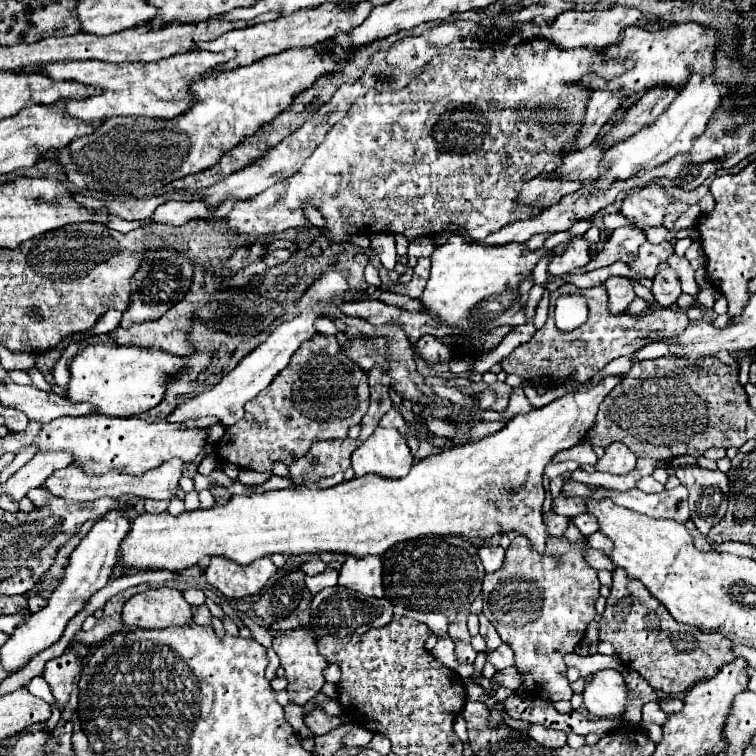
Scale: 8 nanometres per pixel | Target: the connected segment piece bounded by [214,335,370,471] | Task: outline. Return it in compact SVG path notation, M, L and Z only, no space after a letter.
M316 335L310 339L310 343L302 343L302 347L292 355L288 367L282 369L264 391L244 405L244 417L226 429L214 447L214 455L220 463L232 463L240 469L252 471L270 471L276 461L292 465L296 459L306 455L316 441L346 439L348 429L362 421L368 409L368 399L368 375L358 371L358 367L354 367L354 363L342 355L338 337Z

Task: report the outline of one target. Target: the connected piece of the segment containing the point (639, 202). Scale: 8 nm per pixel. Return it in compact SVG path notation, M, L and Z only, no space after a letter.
M644 187L636 193L630 193L628 199L624 199L620 213L630 221L632 227L640 229L644 233L646 227L662 227L664 215L668 207L668 193L666 187Z

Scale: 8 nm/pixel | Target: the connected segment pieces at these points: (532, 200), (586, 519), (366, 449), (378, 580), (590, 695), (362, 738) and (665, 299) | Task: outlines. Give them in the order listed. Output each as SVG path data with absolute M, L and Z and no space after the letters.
M542 175L528 181L518 197L520 207L538 207L546 209L548 205L558 203L566 193L574 193L580 189L578 181L566 181L566 183L554 183L554 179L542 179Z
M582 513L580 517L572 517L572 523L580 529L580 533L584 537L588 537L590 533L598 531L598 523L596 523L596 517L590 515L590 513Z
M376 427L376 431L352 453L352 469L356 477L376 473L386 477L408 475L414 455L406 439L396 429Z
M368 555L362 559L350 559L346 557L338 583L360 591L368 597L382 597L384 585L382 585L382 571L384 571L384 559L378 555Z
M606 669L594 675L594 681L586 685L582 697L594 719L622 719L628 701L628 687L618 671Z
M354 727L354 729L344 737L344 745L348 745L348 747L366 747L372 737L374 737L372 731L362 729L362 727Z
M664 269L654 277L654 285L652 285L652 293L656 297L656 303L660 307L670 307L676 303L676 299L680 297L680 281L678 275L674 275L672 269Z

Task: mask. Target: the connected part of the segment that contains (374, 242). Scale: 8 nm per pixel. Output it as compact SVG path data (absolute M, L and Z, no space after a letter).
M374 233L374 235L370 235L370 247L376 251L376 255L380 257L380 261L386 269L394 269L394 265L398 261L398 255L396 255L392 233Z

